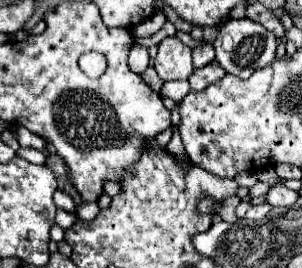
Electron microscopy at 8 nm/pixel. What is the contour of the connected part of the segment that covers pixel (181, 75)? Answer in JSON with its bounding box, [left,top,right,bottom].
[154,36,194,80]

